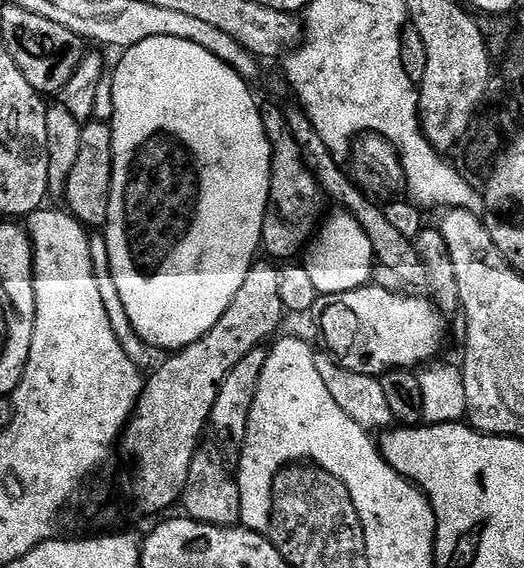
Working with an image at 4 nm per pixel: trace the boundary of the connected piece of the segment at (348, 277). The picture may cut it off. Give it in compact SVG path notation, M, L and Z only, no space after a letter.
M333 211L322 220L315 236L307 246L303 264L307 275L311 275L311 283L315 283L318 294L346 293L361 289L370 284L369 277L375 270L375 258L371 239L367 239L367 231L359 227L354 217L344 211Z

